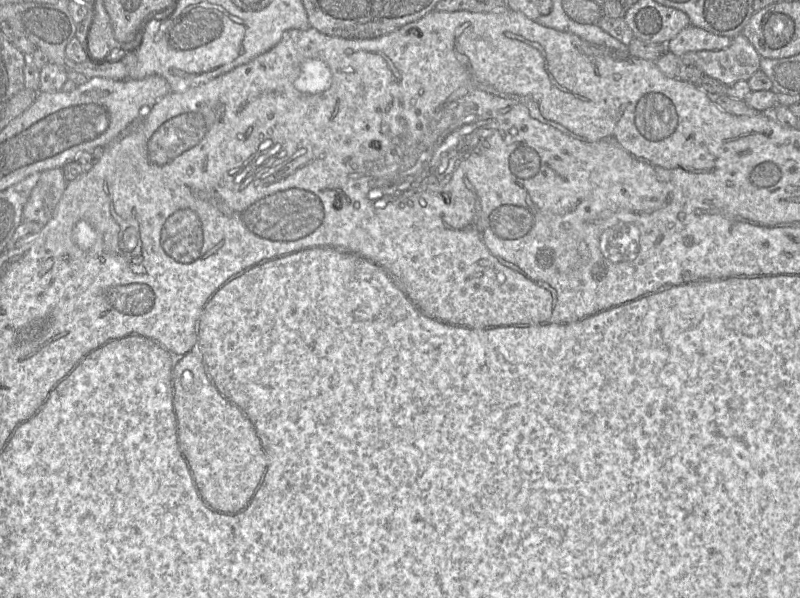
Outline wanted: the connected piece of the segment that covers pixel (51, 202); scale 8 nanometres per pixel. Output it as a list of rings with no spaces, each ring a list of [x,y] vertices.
[[[62,168],[46,170],[40,174],[23,207],[23,221],[46,224],[52,217],[67,185]]]

